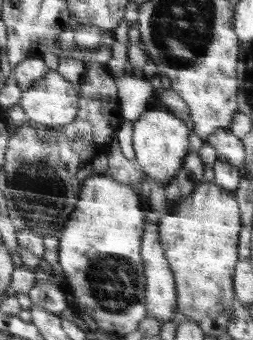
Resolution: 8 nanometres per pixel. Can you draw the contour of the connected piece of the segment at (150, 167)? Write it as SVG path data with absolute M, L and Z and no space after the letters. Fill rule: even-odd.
M150 104L148 109L142 113L142 117L133 122L135 161L146 173L147 179L157 179L159 183L164 185L173 181L184 166L183 159L188 158L188 138L189 129L179 117L175 117L163 109L155 109Z

